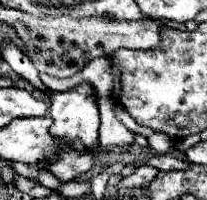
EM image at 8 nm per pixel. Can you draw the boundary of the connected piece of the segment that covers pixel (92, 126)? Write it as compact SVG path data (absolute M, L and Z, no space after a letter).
M83 82L67 92L55 92L49 104L55 138L81 140L89 148L99 146L99 108L91 84Z

